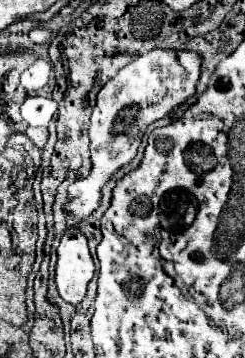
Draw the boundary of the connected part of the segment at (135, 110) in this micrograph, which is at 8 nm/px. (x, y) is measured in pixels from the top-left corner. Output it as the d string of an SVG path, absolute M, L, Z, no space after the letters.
M153 48L121 68L99 90L89 126L93 168L87 178L81 178L69 186L69 202L65 204L65 210L73 216L75 224L91 216L91 212L97 208L97 202L101 200L101 186L105 186L111 174L135 158L147 126L195 94L199 76L201 56L195 50Z

